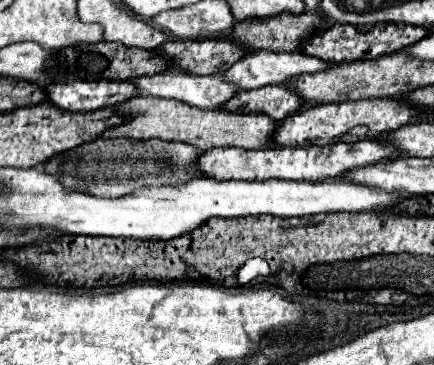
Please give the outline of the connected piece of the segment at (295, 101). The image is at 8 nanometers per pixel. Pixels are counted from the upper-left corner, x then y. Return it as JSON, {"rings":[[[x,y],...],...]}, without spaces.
{"rings":[[[285,84],[263,86],[257,90],[239,90],[223,104],[223,110],[237,114],[267,114],[273,120],[283,120],[301,108],[301,98]]]}

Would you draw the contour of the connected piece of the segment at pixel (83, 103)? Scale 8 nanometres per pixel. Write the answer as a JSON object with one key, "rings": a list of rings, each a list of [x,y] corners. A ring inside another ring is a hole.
{"rings":[[[73,80],[73,82],[49,82],[45,86],[47,100],[67,112],[87,112],[105,106],[117,106],[119,102],[133,98],[137,92],[131,82],[115,80]]]}

